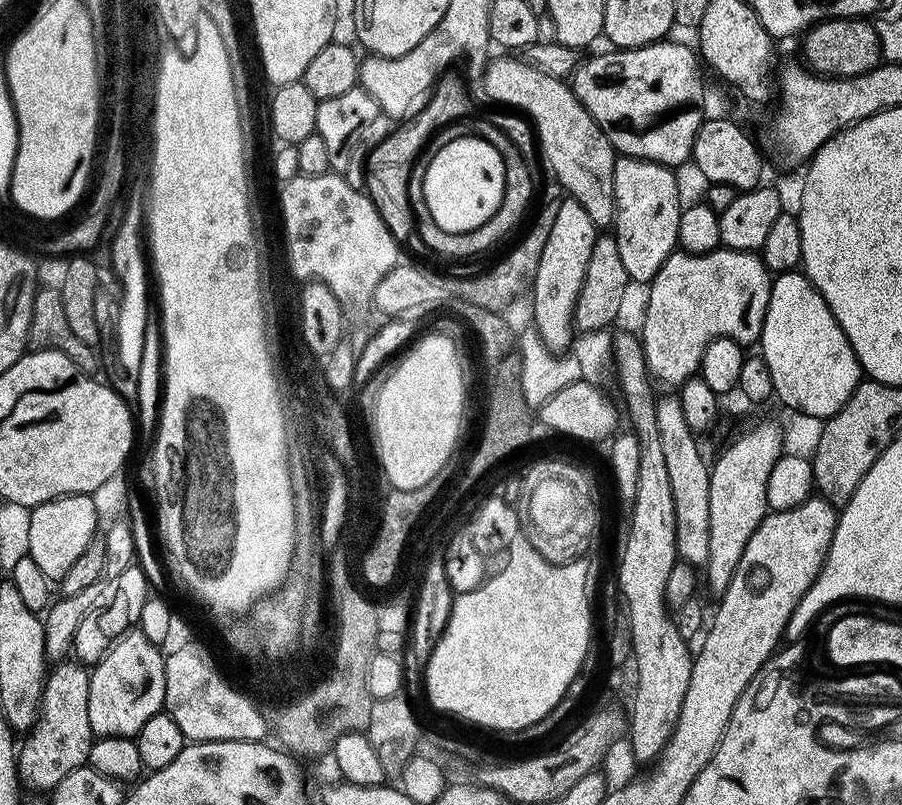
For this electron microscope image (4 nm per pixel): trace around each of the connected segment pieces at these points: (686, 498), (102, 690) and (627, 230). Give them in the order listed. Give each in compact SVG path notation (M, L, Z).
M679 395L660 396L656 401L659 441L670 477L674 496L674 515L677 523L677 554L683 563L707 565L710 554L710 464L700 453L697 433L686 426Z
M139 630L125 632L108 647L106 655L96 661L90 672L90 730L93 737L131 736L135 738L150 718L162 712L166 698L165 659L165 653Z
M632 156L617 159L614 166L616 219L614 235L618 254L626 265L629 280L649 283L669 256L677 251L680 221L680 184L671 167L652 160L635 160Z

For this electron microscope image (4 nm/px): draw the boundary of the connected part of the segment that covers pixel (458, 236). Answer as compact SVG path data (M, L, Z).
M509 143L507 146L500 148L500 157L504 163L504 197L498 206L498 210L494 210L494 214L490 218L486 218L486 222L482 222L482 226L478 226L474 230L466 230L465 232L451 232L450 230L442 230L442 226L438 226L438 222L434 222L434 218L430 218L430 210L426 206L426 194L420 190L415 193L412 202L412 219L414 221L414 232L420 240L432 252L437 252L440 256L445 256L448 260L468 260L471 256L480 256L483 252L491 250L495 244L500 244L516 227L520 224L520 219L528 212L528 207L532 204L532 195L536 192L536 184L532 181L532 168L529 157L522 154L522 150L518 150L518 146Z

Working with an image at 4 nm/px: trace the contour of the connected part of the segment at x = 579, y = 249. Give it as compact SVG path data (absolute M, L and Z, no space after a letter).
M571 198L560 200L558 215L554 218L554 226L550 226L550 236L540 247L540 260L536 264L536 276L532 279L530 293L532 292L532 316L536 319L534 329L541 336L542 342L554 353L563 353L572 344L574 325L572 315L578 294L582 290L582 278L586 278L586 262L590 262L590 250L594 250L598 230L594 222L590 222L590 214L582 210L580 203Z

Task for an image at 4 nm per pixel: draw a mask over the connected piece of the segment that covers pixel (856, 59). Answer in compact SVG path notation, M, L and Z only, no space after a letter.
M829 17L808 29L803 35L805 63L816 73L830 77L854 77L868 73L882 62L879 29L869 19Z

